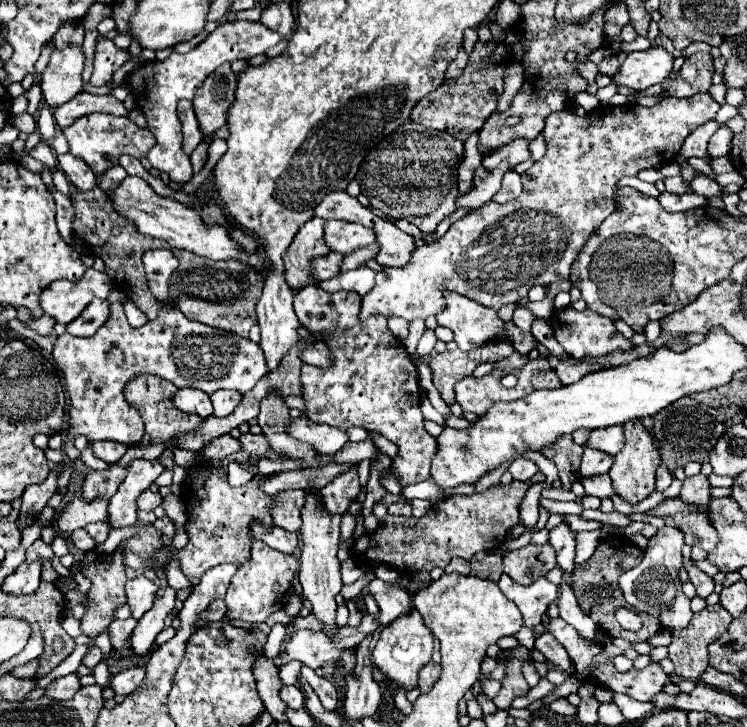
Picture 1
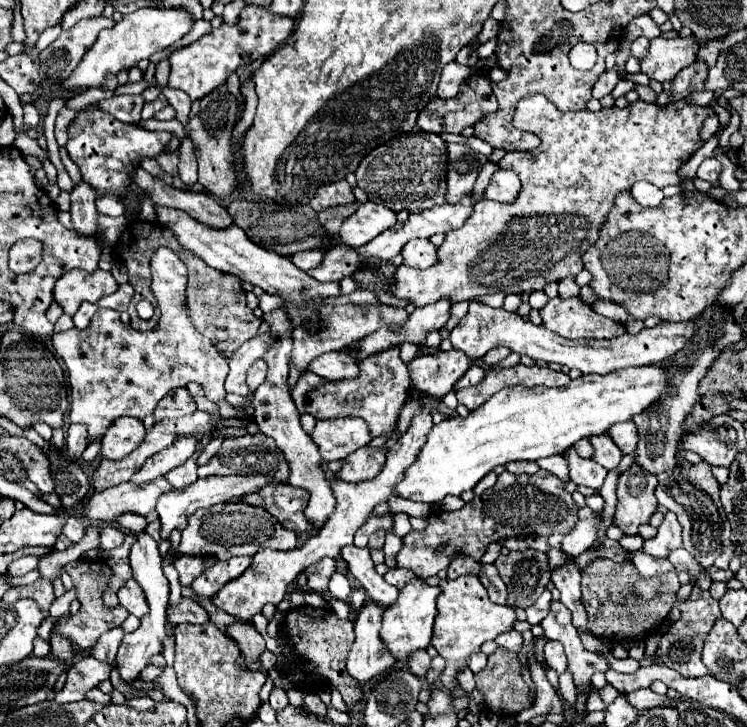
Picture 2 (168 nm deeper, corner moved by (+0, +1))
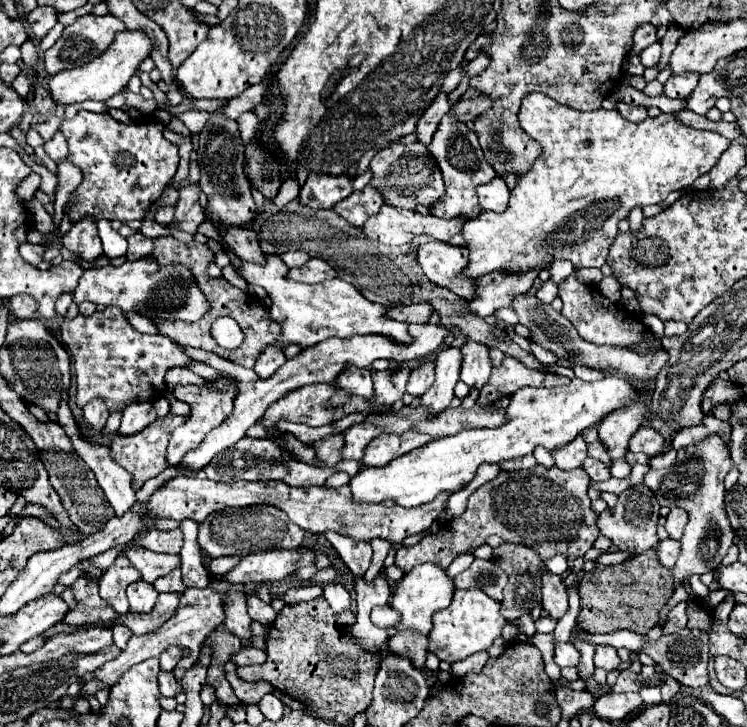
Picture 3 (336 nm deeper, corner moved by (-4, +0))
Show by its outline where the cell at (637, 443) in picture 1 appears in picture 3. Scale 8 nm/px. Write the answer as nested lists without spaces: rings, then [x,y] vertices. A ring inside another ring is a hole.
[[[645,484],[631,486],[619,494],[619,500],[613,508],[607,508],[599,518],[597,518],[597,528],[601,530],[603,536],[607,536],[619,550],[633,550],[635,554],[653,548],[659,538],[657,538],[657,518],[659,518],[659,504],[649,492]]]

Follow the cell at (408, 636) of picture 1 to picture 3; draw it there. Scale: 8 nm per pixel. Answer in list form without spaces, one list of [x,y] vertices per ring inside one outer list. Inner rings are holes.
[[[427,562],[427,564],[419,564],[415,566],[409,574],[405,574],[399,582],[397,588],[391,596],[389,606],[393,606],[393,610],[397,610],[401,614],[399,624],[393,626],[393,632],[399,630],[415,630],[415,632],[423,632],[429,634],[433,628],[433,614],[439,608],[445,608],[451,604],[451,596],[453,596],[453,580],[447,578],[447,574],[437,568],[435,564]]]

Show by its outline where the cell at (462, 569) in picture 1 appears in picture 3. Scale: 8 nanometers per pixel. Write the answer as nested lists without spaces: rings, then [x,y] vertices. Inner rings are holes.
[[[475,558],[475,562],[465,572],[457,574],[453,582],[457,588],[479,588],[487,596],[501,602],[501,592],[507,584],[507,576],[495,562]]]

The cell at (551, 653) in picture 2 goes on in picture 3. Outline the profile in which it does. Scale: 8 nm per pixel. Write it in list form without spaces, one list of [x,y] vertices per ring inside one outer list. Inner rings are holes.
[[[557,644],[555,646],[555,656],[553,656],[555,664],[559,668],[567,668],[567,666],[575,666],[579,660],[579,652],[573,644]]]

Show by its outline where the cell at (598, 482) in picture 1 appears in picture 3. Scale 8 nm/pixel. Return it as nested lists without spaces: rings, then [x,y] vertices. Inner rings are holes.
[[[577,436],[577,440],[573,440],[573,442],[565,444],[563,448],[555,450],[553,458],[555,458],[557,468],[561,468],[565,472],[583,468],[583,460],[587,458],[587,444],[581,436]]]

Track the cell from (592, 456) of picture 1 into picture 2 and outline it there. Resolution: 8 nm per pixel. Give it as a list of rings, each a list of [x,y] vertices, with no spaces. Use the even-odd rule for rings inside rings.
[[[603,433],[603,435],[593,435],[593,439],[589,439],[595,453],[593,453],[593,461],[597,461],[599,465],[607,467],[607,469],[613,469],[619,465],[623,453],[619,451],[619,447],[613,443],[613,439],[609,437],[609,433]]]

